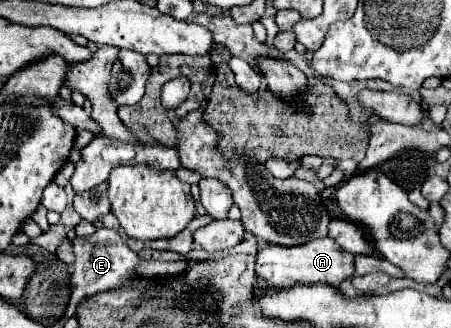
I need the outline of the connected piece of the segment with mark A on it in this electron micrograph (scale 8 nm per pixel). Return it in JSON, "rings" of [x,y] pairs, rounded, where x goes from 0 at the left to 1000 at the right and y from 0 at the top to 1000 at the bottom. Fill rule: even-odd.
{"rings":[[[698,729],[676,747],[659,753],[627,753],[627,747],[592,747],[570,771],[565,790],[565,838],[592,863],[596,875],[645,875],[654,863],[694,869],[721,863],[734,875],[752,875],[752,863],[783,838],[783,777],[761,765],[743,747],[738,729]]]}

